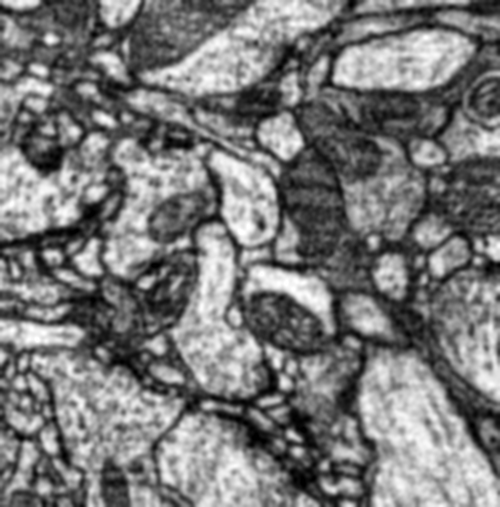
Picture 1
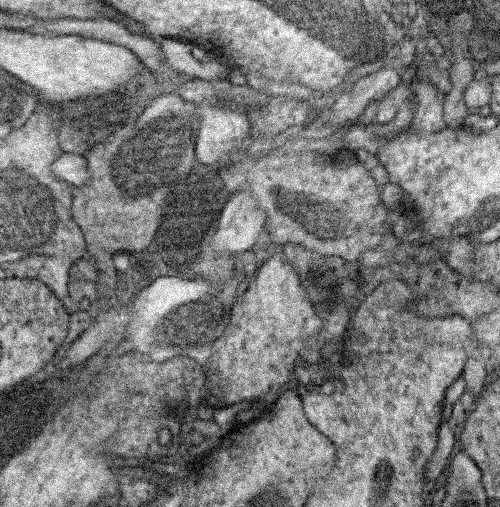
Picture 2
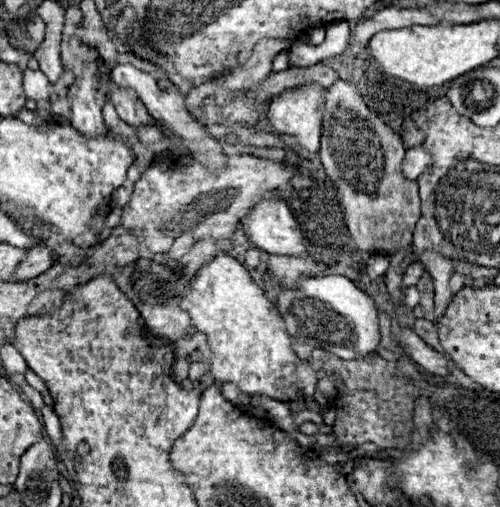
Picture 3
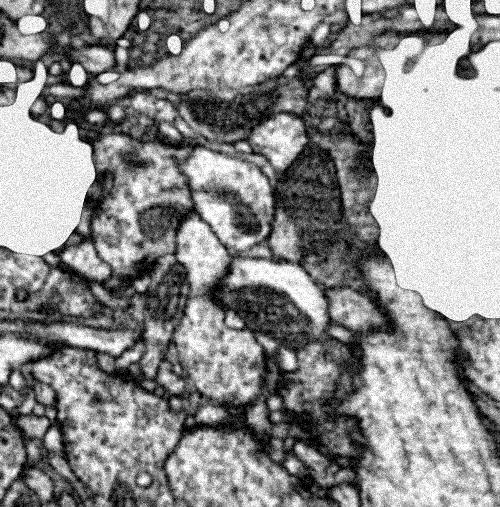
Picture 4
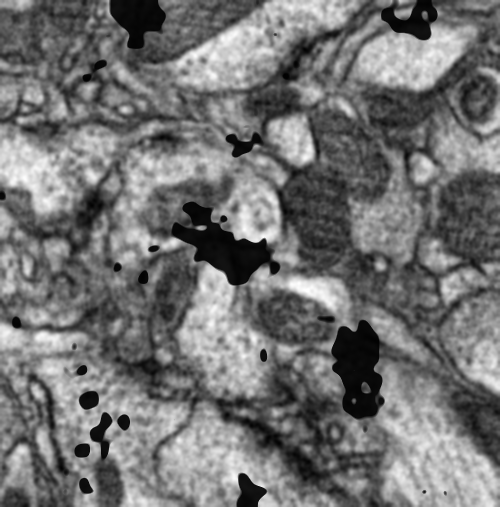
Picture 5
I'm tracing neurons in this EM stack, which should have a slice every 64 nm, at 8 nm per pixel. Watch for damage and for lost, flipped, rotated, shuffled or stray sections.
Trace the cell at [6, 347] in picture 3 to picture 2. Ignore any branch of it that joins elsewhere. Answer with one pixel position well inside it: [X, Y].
[474, 376]

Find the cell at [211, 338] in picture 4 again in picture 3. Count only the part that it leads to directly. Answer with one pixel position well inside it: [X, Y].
[250, 346]

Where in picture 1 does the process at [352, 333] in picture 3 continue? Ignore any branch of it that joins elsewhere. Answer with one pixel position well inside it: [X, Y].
[292, 315]

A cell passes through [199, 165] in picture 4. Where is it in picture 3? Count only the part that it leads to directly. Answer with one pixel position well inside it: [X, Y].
[272, 225]

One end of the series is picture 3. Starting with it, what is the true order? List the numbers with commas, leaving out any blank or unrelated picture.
3, 2, 5, 1, 4

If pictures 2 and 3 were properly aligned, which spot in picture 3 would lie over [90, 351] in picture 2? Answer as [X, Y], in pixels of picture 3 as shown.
[415, 357]

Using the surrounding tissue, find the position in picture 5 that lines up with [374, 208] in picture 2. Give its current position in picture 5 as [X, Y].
[128, 197]

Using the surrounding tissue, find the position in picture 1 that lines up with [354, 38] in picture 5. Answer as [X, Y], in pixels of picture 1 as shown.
[340, 40]

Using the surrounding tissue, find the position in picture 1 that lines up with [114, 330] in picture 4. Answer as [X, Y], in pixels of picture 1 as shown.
[112, 331]

